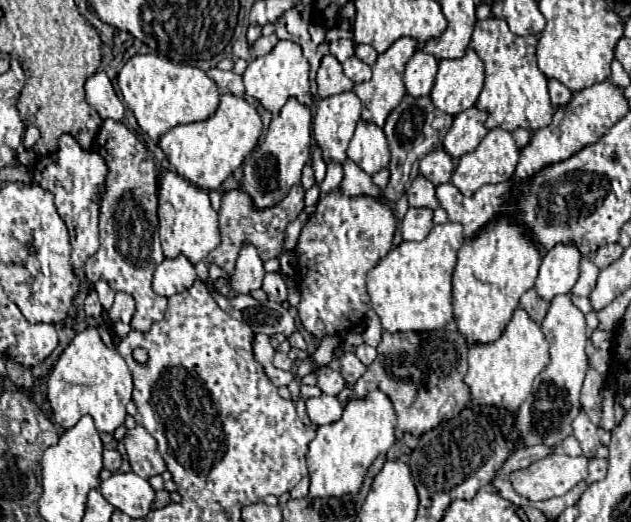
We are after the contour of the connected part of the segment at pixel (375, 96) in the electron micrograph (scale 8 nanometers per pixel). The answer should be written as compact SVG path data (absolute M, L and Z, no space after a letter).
M402 37L398 41L394 41L380 57L378 61L372 65L372 79L366 83L358 83L354 85L354 93L362 99L362 119L372 121L374 125L384 125L386 117L390 115L390 111L400 103L400 99L406 95L406 87L404 87L404 67L410 61L410 57L418 51L416 47L416 39L410 37Z

